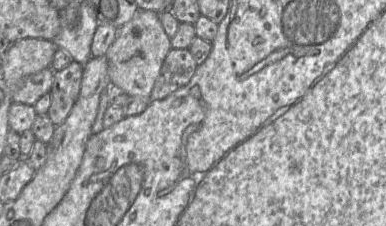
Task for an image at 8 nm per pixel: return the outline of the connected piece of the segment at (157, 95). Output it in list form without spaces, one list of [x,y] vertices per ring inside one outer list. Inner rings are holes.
[[[171,49],[164,59],[153,86],[150,102],[162,100],[185,86],[197,68],[196,61],[187,49]]]

